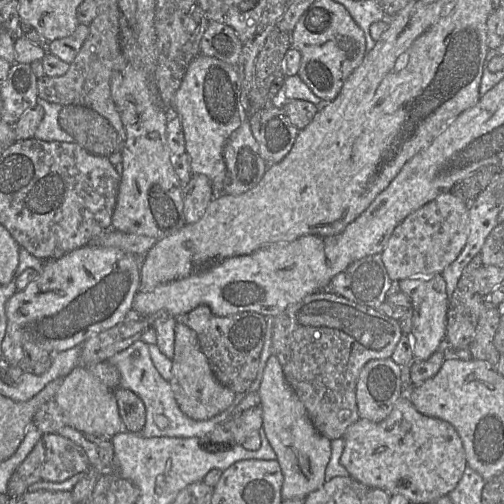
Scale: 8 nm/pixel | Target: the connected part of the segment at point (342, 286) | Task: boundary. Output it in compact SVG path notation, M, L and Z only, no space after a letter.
M380 253L353 262L331 280L327 290L322 291L375 308L386 301L391 283Z

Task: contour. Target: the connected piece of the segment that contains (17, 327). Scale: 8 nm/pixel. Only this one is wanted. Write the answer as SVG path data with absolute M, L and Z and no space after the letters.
M85 245L45 261L38 277L23 290L16 291L6 302L3 361L8 364L22 362L23 340L31 340L50 353L81 346L94 334L129 317L139 284L139 256L113 247Z

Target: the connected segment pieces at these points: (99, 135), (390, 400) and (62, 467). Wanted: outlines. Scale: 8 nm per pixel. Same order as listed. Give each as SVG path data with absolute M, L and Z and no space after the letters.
M77 105L62 107L59 125L90 154L108 158L122 150L123 142L114 127L90 108Z
M392 358L370 360L362 368L356 384L360 419L381 422L402 396L402 368Z
M57 433L42 434L30 454L12 474L8 483L8 495L21 495L28 491L30 485L39 481L63 482L89 468L88 456L81 446Z

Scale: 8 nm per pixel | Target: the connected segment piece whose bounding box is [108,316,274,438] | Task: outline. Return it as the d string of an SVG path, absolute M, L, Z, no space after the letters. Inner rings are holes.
M265 316L265 317L266 317L266 332L264 335L264 344L260 354L259 367L253 383L249 386L249 388L245 392L237 393L235 395L234 401L225 411L205 421L198 421L191 419L187 417L180 410L175 400L169 381L165 380L154 367L150 357L149 346L148 346L150 344L157 343L156 332L153 328L149 327L148 329L146 329L143 332L140 340L135 341L128 348L114 354L110 359L108 359L109 363L114 365L120 373L120 388L133 391L136 395L138 395L141 398L141 400L145 405L146 422L140 434L146 438L153 438L153 437L200 438L204 434L211 431L217 425L224 423L248 393L257 392L259 389L264 373L264 368L266 366L266 362L272 354L272 335L273 335L274 318L272 316ZM158 415L164 415L168 419L168 425L165 429L160 429L156 425L155 418Z

